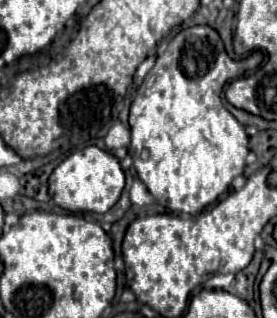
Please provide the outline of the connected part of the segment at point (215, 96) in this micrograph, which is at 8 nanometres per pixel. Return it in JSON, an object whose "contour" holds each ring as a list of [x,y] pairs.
{"contour":[[[196,25],[196,27],[188,27],[184,31],[180,31],[166,47],[164,53],[158,55],[156,59],[156,65],[152,67],[147,76],[145,77],[143,83],[138,89],[136,99],[132,101],[132,107],[130,107],[130,131],[132,131],[132,143],[128,147],[128,153],[130,157],[134,159],[134,169],[138,173],[138,177],[142,179],[142,183],[148,187],[148,191],[154,195],[154,199],[164,205],[166,209],[170,211],[178,211],[178,213],[190,213],[190,215],[196,215],[202,211],[204,205],[210,205],[214,203],[232,183],[232,179],[236,175],[242,175],[244,173],[244,167],[246,167],[246,155],[248,155],[248,135],[244,131],[244,127],[234,119],[234,115],[224,107],[222,103],[222,89],[228,81],[232,79],[238,79],[242,77],[242,67],[228,57],[226,49],[224,49],[224,43],[220,39],[220,35],[208,27],[208,25]]]}

